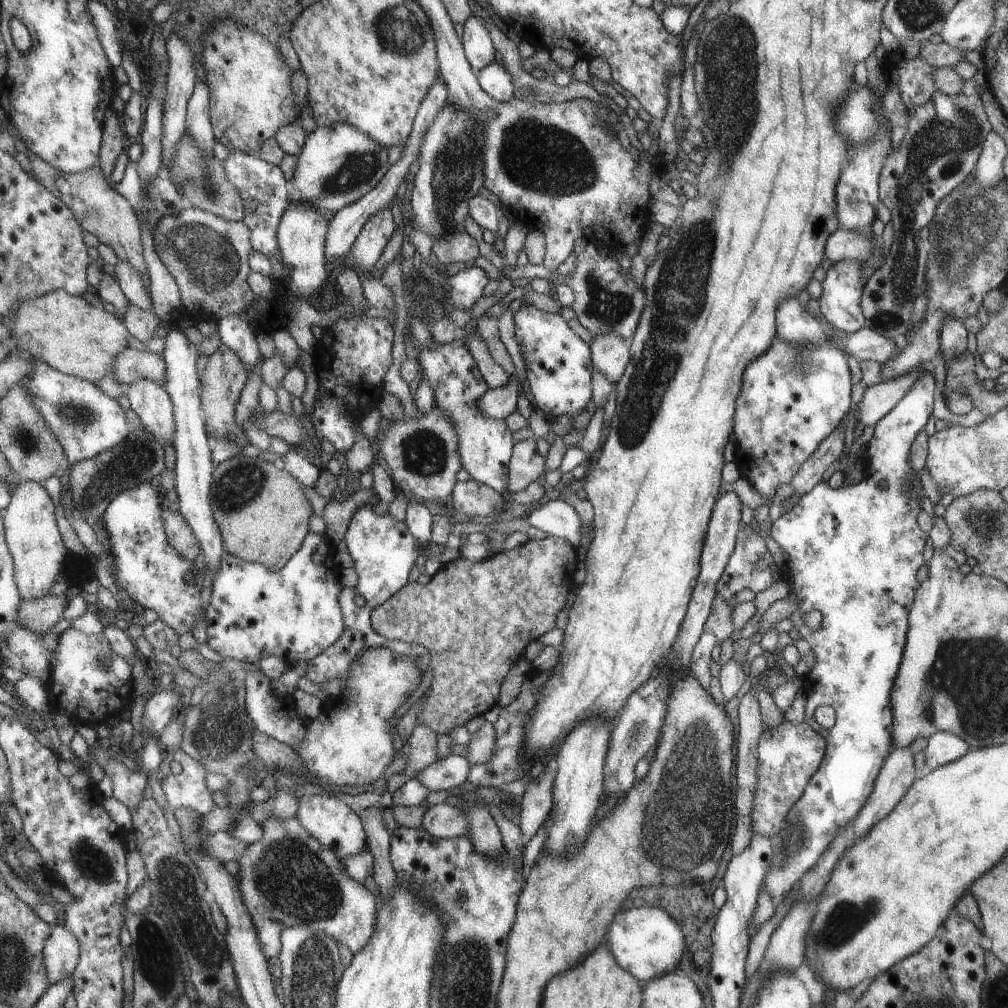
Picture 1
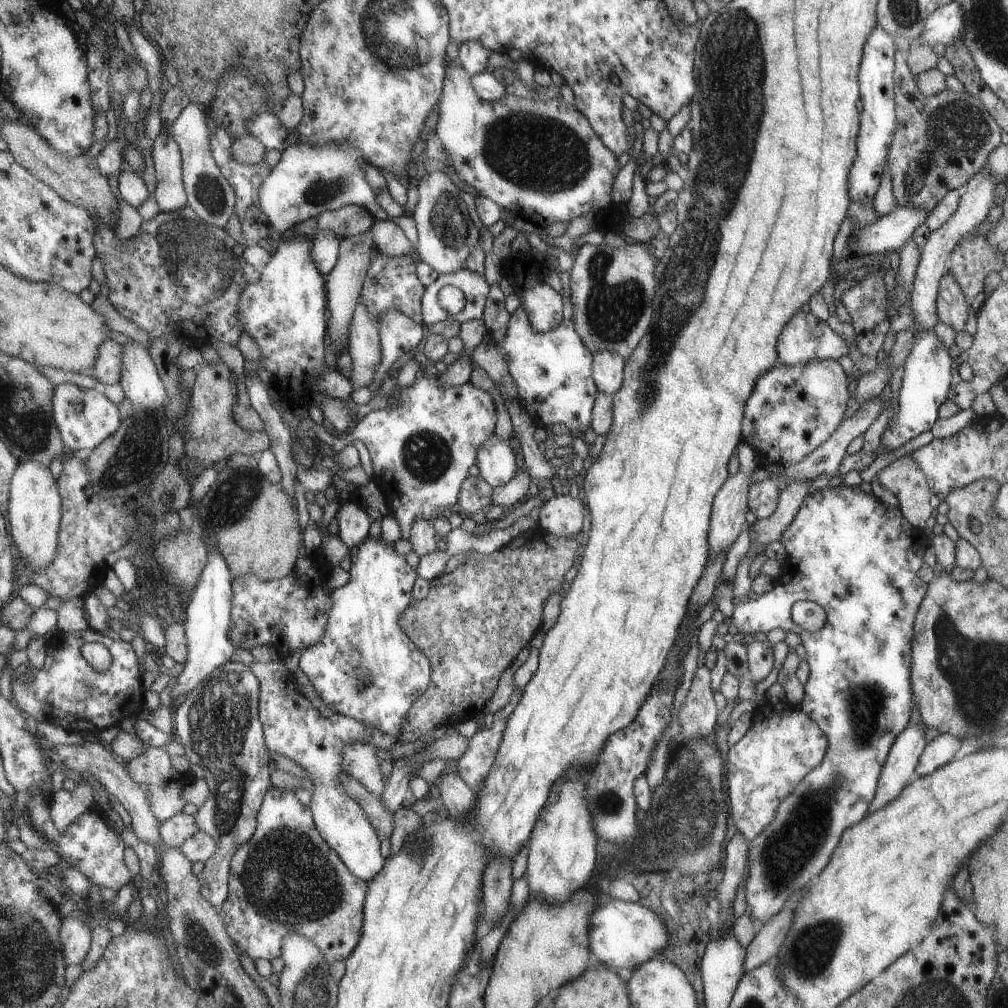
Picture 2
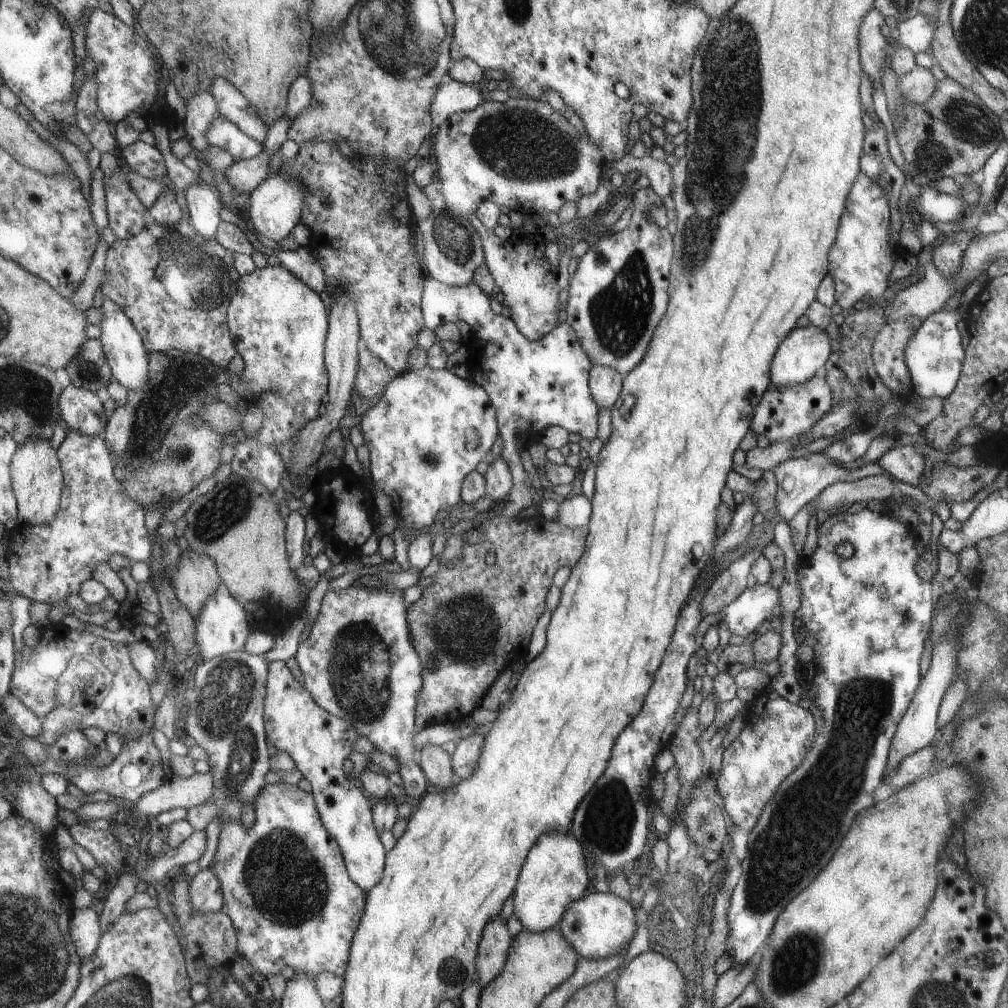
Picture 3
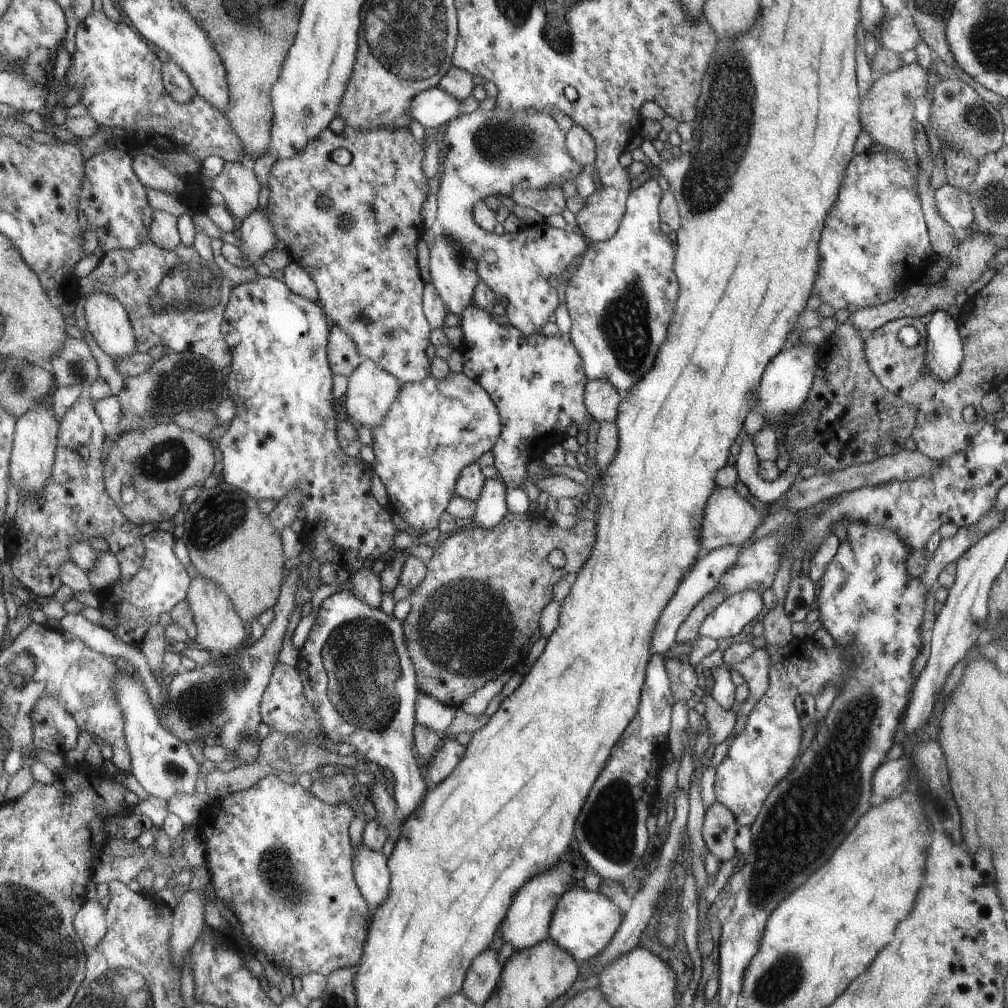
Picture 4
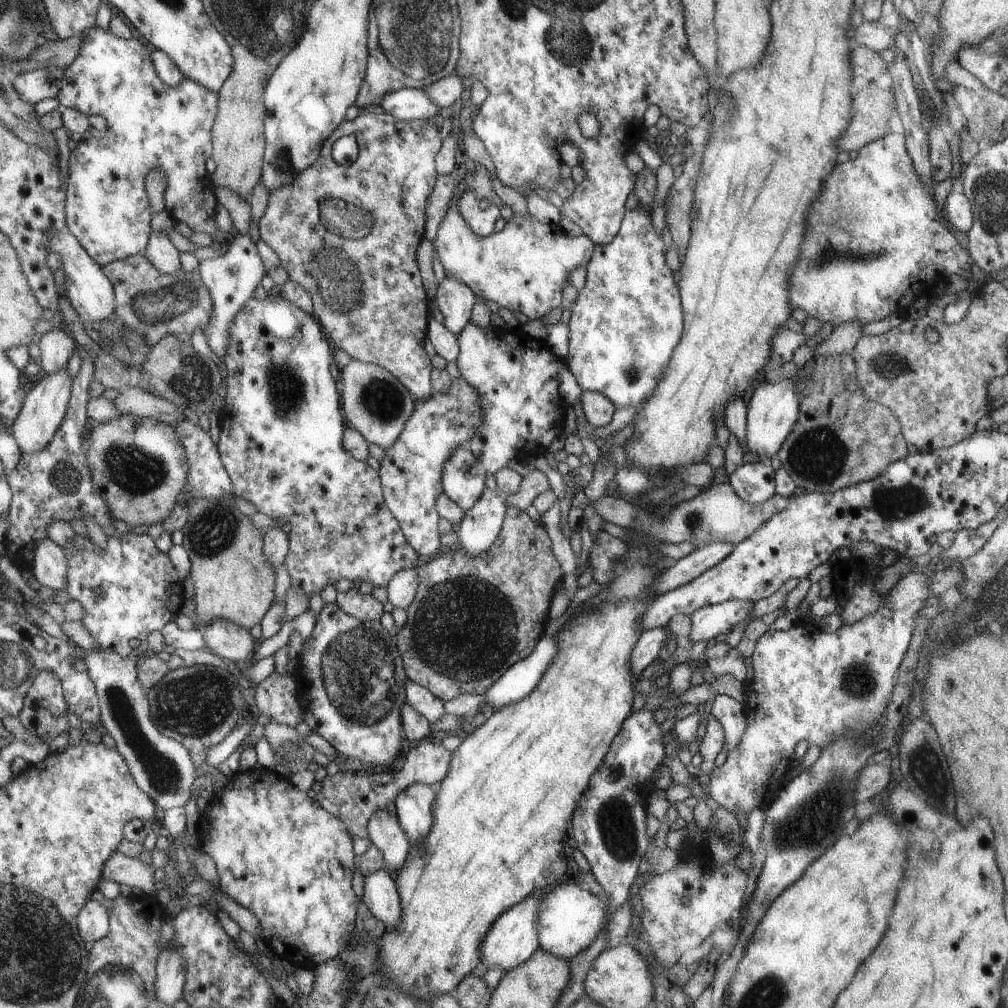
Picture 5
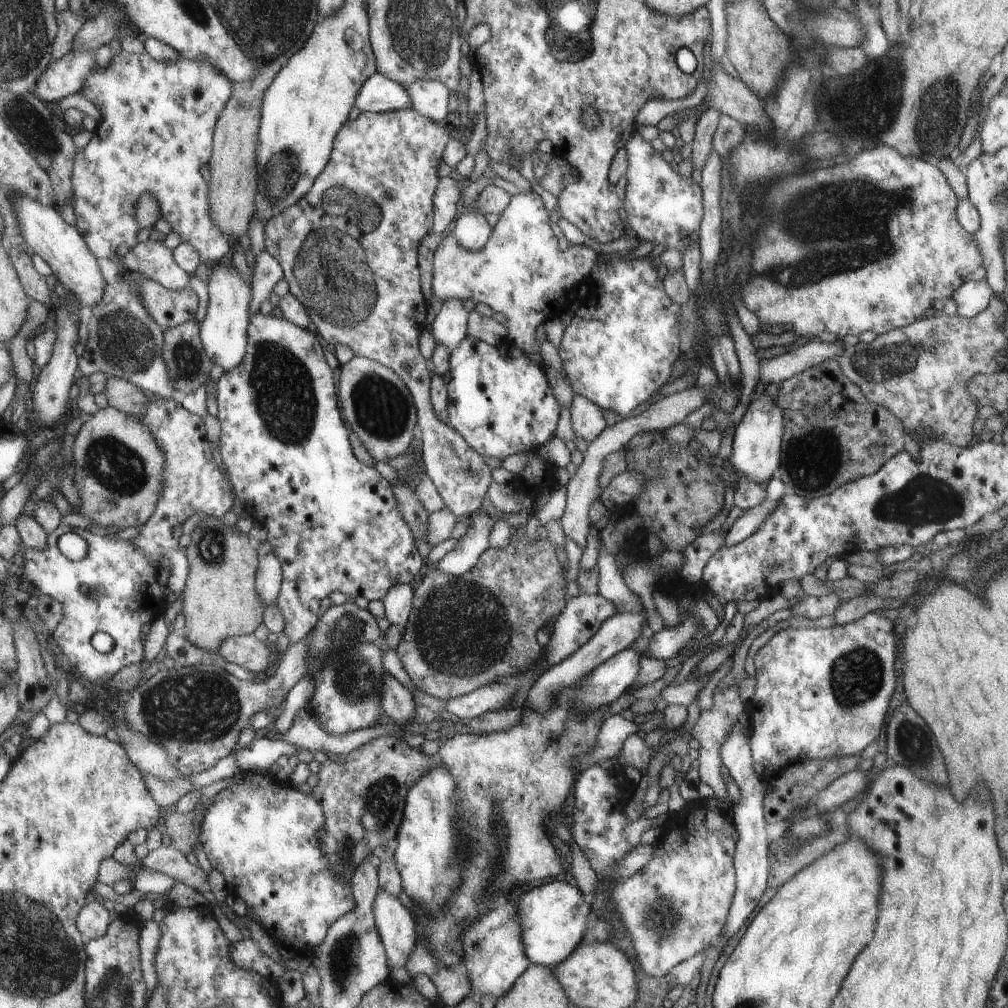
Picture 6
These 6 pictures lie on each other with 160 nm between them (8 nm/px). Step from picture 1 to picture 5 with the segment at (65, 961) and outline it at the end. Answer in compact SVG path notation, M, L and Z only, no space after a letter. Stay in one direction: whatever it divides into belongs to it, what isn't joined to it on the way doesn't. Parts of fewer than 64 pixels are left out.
M93 899L81 910L78 918L79 929L87 944L91 945L109 935L110 914L110 910Z

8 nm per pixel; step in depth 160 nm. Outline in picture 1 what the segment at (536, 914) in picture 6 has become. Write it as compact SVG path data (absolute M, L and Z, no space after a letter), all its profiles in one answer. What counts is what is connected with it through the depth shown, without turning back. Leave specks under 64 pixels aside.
M631 907L617 912L603 941L615 955L618 965L641 982L675 973L686 952L681 928L659 907Z

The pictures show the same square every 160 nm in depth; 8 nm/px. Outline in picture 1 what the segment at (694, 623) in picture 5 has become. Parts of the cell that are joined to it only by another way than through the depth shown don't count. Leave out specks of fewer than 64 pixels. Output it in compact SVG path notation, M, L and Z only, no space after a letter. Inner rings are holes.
M923 372L920 377L910 386L908 393L897 402L893 408L886 415L883 415L875 424L874 431L871 439L867 443L866 448L866 464L865 469L867 470L867 476L865 479L861 479L858 484L850 484L847 486L840 486L837 489L831 489L827 482L819 481L811 490L808 490L803 494L798 502L789 510L789 512L784 512L776 520L772 522L770 527L770 535L773 540L777 542L781 548L783 548L785 554L788 556L788 562L785 564L788 569L787 576L783 579L783 584L787 589L787 593L793 593L795 595L794 602L796 609L788 618L793 624L793 628L797 630L800 634L800 638L804 639L807 644L809 644L811 650L814 654L814 664L811 669L808 670L808 673L803 678L803 692L806 698L806 704L804 708L804 721L812 727L818 735L822 735L827 743L824 750L824 758L820 762L819 768L815 773L812 774L811 780L808 782L805 790L801 793L800 800L795 802L791 809L788 810L787 820L791 822L799 821L802 824L802 829L804 830L804 836L802 837L802 844L800 845L800 850L797 853L792 853L791 855L784 854L784 847L782 842L784 837L779 836L780 840L778 846L774 848L774 857L772 858L772 864L768 872L764 875L762 880L762 886L767 890L772 900L775 898L783 898L785 894L791 888L796 880L800 879L806 870L816 864L816 860L821 856L821 853L824 853L828 849L829 841L832 840L833 835L836 833L837 829L841 827L850 826L851 820L855 818L856 814L860 812L860 809L863 808L865 801L867 800L869 794L872 793L873 785L875 784L876 774L880 772L881 765L884 764L884 759L887 757L891 750L891 732L892 732L892 703L891 703L891 690L893 681L895 681L897 671L900 666L900 660L903 656L904 646L907 643L907 630L908 630L908 612L912 608L912 602L915 600L915 594L917 588L919 588L919 582L915 578L915 572L917 568L923 564L923 546L925 546L925 538L927 538L927 533L923 534L919 528L917 528L917 522L915 522L915 516L917 516L918 511L920 510L920 495L923 494L924 489L919 482L919 472L917 475L914 475L911 470L908 454L911 443L915 438L915 435L923 429L927 418L932 411L933 406L933 386L935 386L934 379L932 374L929 372ZM808 610L817 610L820 612L822 619L820 622L820 627L816 630L809 629L804 627L803 622L801 621L801 614L807 612ZM820 705L829 705L833 708L836 719L832 728L824 729L813 719L813 710Z

